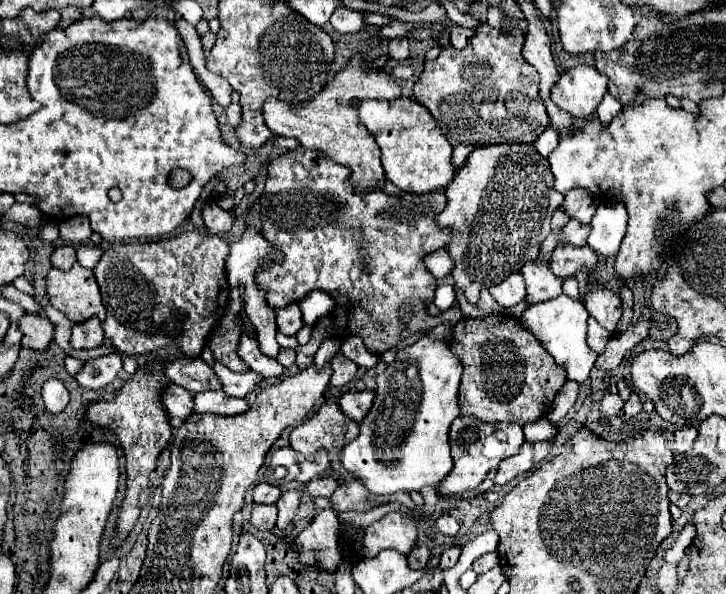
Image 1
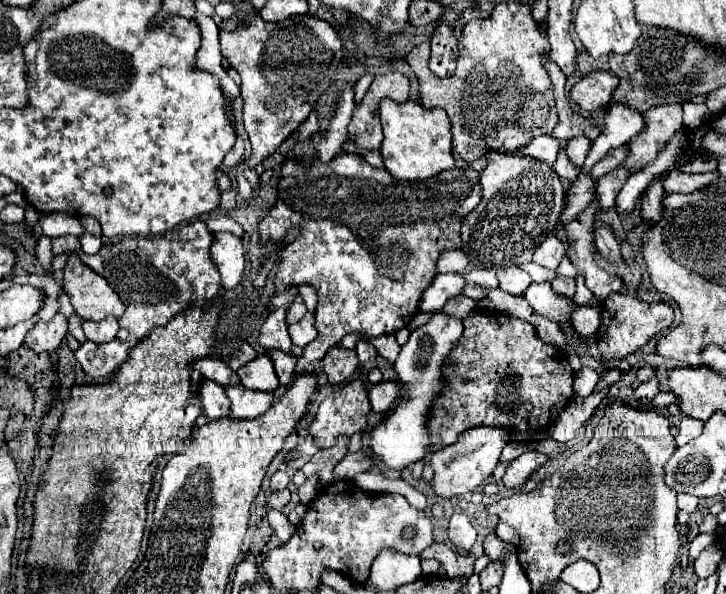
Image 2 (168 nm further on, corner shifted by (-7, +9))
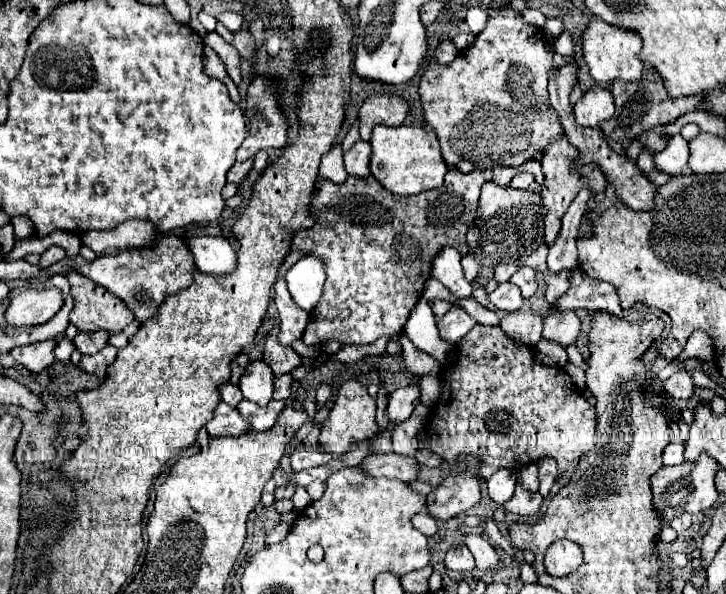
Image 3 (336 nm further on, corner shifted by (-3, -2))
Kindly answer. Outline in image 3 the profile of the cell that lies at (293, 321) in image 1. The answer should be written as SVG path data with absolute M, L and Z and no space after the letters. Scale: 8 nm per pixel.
M290 252L286 256L286 262L282 264L280 272L278 272L278 282L276 282L276 308L280 312L280 334L278 334L278 342L282 346L292 346L294 340L302 338L302 332L308 324L308 312L298 308L298 304L294 304L288 288L286 288L286 282L284 282L284 274L286 270L298 262L298 258L302 258L304 252Z

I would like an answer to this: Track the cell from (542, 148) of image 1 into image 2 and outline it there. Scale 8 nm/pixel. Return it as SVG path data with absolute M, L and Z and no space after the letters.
M550 133L536 137L536 139L524 149L526 155L530 155L530 157L534 155L536 159L540 157L540 161L548 161L548 163L552 163L552 161L556 159L558 151L560 151L560 141L554 141L554 139L550 137Z

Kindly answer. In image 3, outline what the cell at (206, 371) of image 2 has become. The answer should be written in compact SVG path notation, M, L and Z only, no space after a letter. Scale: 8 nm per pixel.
M224 384L224 386L220 386L220 396L222 396L222 400L226 402L226 404L230 404L230 406L238 406L238 402L242 400L242 392L240 392L240 388L238 386L232 386L232 384Z

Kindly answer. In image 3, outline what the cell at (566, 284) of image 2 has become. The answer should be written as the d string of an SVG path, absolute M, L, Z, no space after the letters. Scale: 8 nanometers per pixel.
M552 312L544 318L542 338L554 340L564 348L576 342L578 332L580 332L580 318L574 312Z

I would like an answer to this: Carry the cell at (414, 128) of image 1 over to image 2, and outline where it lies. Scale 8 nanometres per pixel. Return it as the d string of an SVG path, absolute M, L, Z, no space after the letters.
M384 99L380 103L380 121L384 131L380 153L392 177L420 181L456 167L452 157L452 129L444 109L426 109L422 103L412 99L404 103Z

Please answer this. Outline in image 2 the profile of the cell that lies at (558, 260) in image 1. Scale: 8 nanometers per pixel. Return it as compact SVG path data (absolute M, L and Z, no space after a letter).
M554 239L554 243L542 243L532 261L538 265L544 265L548 269L558 269L562 257L566 257L566 253L570 251L570 241L562 241L562 239Z

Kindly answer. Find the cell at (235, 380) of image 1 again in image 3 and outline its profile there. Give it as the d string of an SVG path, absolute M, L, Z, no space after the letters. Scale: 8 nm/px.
M262 360L250 362L240 378L240 390L246 400L256 402L258 406L266 406L272 400L272 382L274 374L270 366Z

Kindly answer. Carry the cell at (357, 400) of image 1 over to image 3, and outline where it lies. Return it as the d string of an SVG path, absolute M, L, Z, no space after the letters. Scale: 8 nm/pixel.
M406 386L406 388L394 390L390 394L390 402L388 402L388 408L386 408L390 422L394 422L394 424L404 422L414 412L414 406L416 406L418 400L420 400L420 388Z

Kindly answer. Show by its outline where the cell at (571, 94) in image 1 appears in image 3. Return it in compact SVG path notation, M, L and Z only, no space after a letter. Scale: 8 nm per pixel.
M590 88L576 104L574 116L580 126L596 128L602 120L612 118L614 114L614 98L606 88Z

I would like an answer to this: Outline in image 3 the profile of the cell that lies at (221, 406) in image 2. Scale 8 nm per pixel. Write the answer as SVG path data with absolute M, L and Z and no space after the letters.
M220 402L214 410L214 418L206 424L206 430L210 438L218 438L226 434L246 434L250 430L250 424L246 424L246 420L236 412L236 408Z

